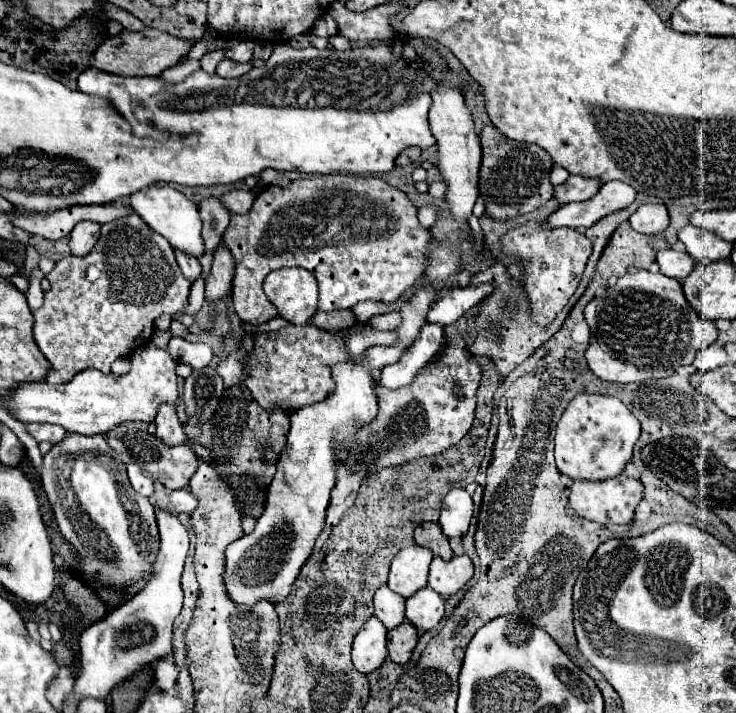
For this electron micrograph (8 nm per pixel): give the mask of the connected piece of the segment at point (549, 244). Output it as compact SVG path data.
M527 222L503 236L503 252L521 260L525 268L523 284L531 298L533 320L545 326L555 320L555 316L563 310L563 306L577 290L587 258L591 254L591 240L571 228L545 230L543 222Z

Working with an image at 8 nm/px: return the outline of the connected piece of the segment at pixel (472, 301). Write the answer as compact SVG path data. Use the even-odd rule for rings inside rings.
M479 284L479 286L453 286L443 288L437 292L435 302L427 310L429 322L439 322L441 326L453 324L457 318L461 318L469 308L479 304L483 298L493 294L493 284Z

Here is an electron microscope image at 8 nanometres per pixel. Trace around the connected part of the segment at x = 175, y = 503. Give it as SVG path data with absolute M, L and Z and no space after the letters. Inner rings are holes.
M187 488L185 490L173 490L169 494L169 498L171 498L171 506L169 508L173 512L189 512L191 514L197 508L197 504L199 504L195 494L187 492Z

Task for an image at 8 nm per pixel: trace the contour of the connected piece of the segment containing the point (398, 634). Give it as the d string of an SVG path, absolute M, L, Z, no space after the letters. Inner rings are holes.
M403 622L401 626L393 628L387 632L387 648L389 648L389 658L395 664L407 664L413 648L417 644L417 628L409 622Z

